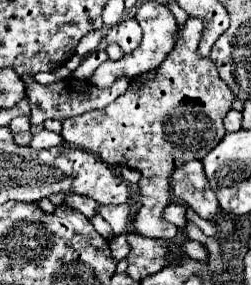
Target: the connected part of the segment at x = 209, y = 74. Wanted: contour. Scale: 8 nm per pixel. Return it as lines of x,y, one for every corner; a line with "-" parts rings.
188,19
178,45
158,71
134,77
128,91
108,107
62,121
62,137
70,145
98,155
108,165
126,165
142,173
138,181
142,207
132,225
144,237
166,241
176,237
178,229
162,217
170,199
168,175
188,159
204,159
226,135
222,119
230,111
234,95
222,83
212,59
196,55
202,29
200,19

